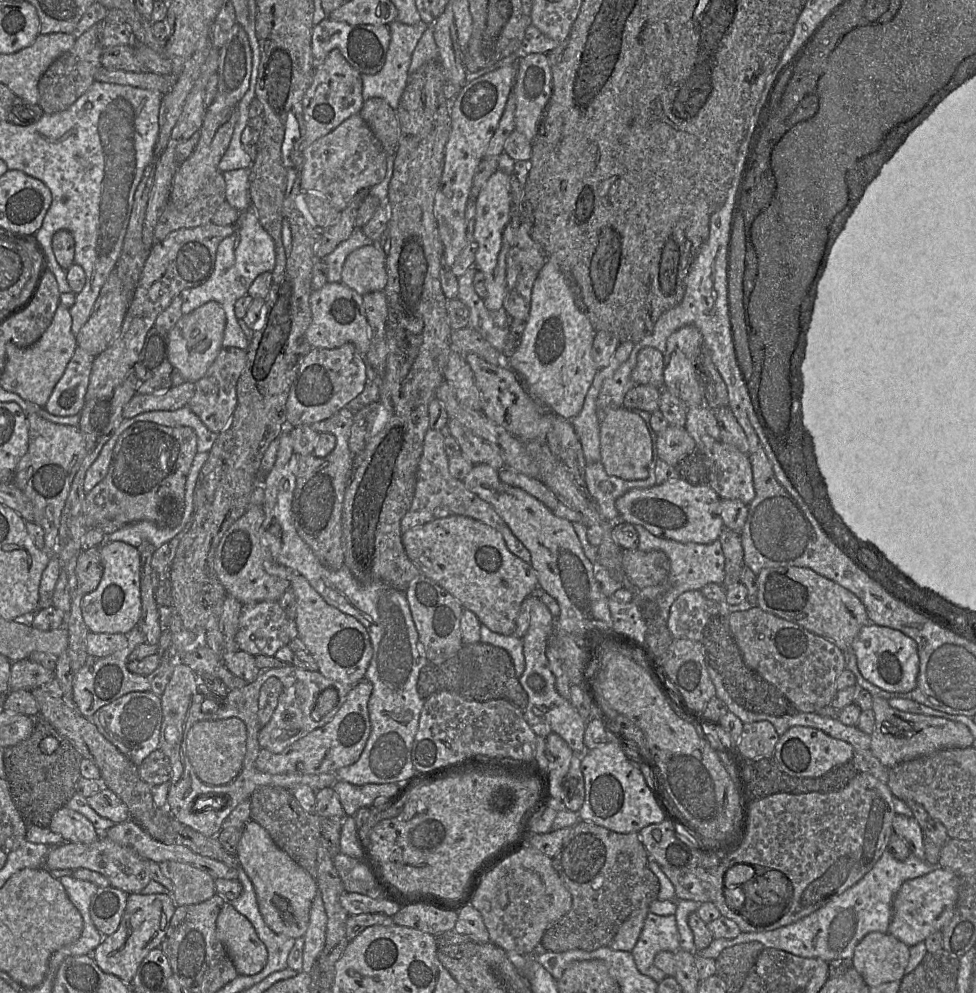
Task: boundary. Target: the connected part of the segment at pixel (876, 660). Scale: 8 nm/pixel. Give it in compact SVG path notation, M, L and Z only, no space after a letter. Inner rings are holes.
M869 623L852 643L861 675L871 684L892 693L907 693L917 684L919 655L916 642L899 630Z

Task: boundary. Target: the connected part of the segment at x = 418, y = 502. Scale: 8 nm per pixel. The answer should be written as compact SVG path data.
M431 428L425 434L423 452L418 464L415 494L410 509L401 520L402 533L439 518L451 515L467 516L497 530L502 535L508 550L524 562L530 563L530 552L515 537L495 509L488 502L470 492L463 481L454 478L450 474L448 468L449 457L444 449L444 439L445 436L442 431Z

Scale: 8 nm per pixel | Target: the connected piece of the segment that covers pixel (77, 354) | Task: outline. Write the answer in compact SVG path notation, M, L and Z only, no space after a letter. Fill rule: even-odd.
M77 346L62 377L55 385L44 409L55 416L80 414L85 405L95 357Z

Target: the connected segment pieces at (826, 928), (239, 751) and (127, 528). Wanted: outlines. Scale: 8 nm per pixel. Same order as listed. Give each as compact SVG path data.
M885 851L874 867L860 881L842 894L830 900L820 909L799 921L769 932L741 932L733 939L713 939L707 948L699 952L697 952L695 947L694 936L688 924L688 916L690 913L696 912L701 903L691 900L676 900L677 910L674 916L676 918L677 928L680 935L680 949L690 953L697 953L699 956L715 960L719 954L728 947L756 941L763 944L765 948L782 950L802 958L817 958L824 960L827 963L836 959L852 960L855 947L867 934L871 932L888 933L888 928L892 919L893 900L902 884L907 880L931 873L936 868L938 868L938 866L932 866L925 861L919 860L912 853L910 853L906 860L898 861L888 851Z
M236 717L195 722L187 735L189 761L201 781L208 785L225 785L241 771L246 754L247 729Z
M140 521L127 524L112 534L105 535L105 543L121 541L138 548L143 541L148 541L157 549L174 536L174 531L161 529L149 521Z

